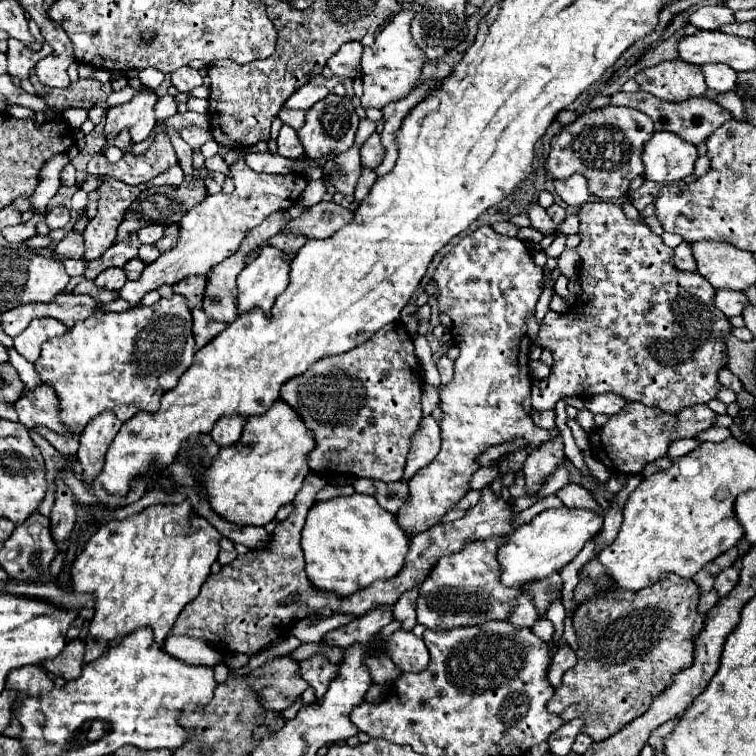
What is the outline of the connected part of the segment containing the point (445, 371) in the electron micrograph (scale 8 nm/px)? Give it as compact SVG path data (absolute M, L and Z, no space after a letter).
M441 356L439 362L437 362L437 370L439 370L439 376L441 376L441 384L449 384L453 380L453 360L447 358L447 356Z

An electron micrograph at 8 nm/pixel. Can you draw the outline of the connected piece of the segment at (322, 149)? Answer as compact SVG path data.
M329 94L307 110L305 124L301 126L301 130L297 134L299 134L299 140L305 148L305 154L309 158L317 160L317 158L323 158L331 152L339 154L339 152L349 150L349 146L353 146L353 142L355 142L357 124L359 124L359 116L351 104L351 98L349 96L341 98L337 94Z

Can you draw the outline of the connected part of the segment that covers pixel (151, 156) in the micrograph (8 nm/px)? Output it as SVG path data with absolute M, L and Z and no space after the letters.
M159 132L153 138L149 150L145 150L143 154L127 152L115 164L109 162L105 154L95 154L87 166L87 172L91 176L115 176L117 180L135 186L153 180L173 164L177 164L177 156L171 146L171 140L167 132Z

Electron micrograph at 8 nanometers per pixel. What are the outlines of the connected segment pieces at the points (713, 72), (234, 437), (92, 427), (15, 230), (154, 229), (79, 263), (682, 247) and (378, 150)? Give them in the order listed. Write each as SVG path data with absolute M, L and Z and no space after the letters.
M705 64L701 66L701 70L705 74L707 86L715 92L727 92L737 82L737 72L725 64Z
M241 416L221 418L221 420L217 420L217 424L213 426L211 436L213 436L213 440L215 440L221 448L223 448L223 446L229 446L229 444L233 444L233 442L239 440L241 430L243 430L243 424L245 424L245 418L241 418Z
M103 412L99 416L95 416L83 430L83 434L79 436L79 466L81 466L81 476L83 482L89 486L89 482L93 482L93 478L103 470L103 462L105 462L105 452L109 448L109 444L113 442L113 438L117 436L119 428L121 428L121 420L115 418L113 412Z
M34 214L26 223L16 226L7 226L2 229L2 235L10 243L20 243L37 234L36 224L42 218L39 214Z
M153 224L153 226L145 226L141 228L137 234L139 234L139 240L141 244L155 244L165 232L165 226L159 226L159 224Z
M65 260L63 264L65 264L65 270L69 276L83 276L87 262L85 260Z
M683 242L683 244L679 244L677 248L675 248L675 258L673 258L673 262L675 262L675 266L679 268L679 270L697 270L697 264L695 264L695 260L693 260L693 254L691 254L691 246L687 244L687 242Z
M371 134L365 144L361 146L361 166L363 168L377 168L385 158L385 148L381 146L379 134Z

